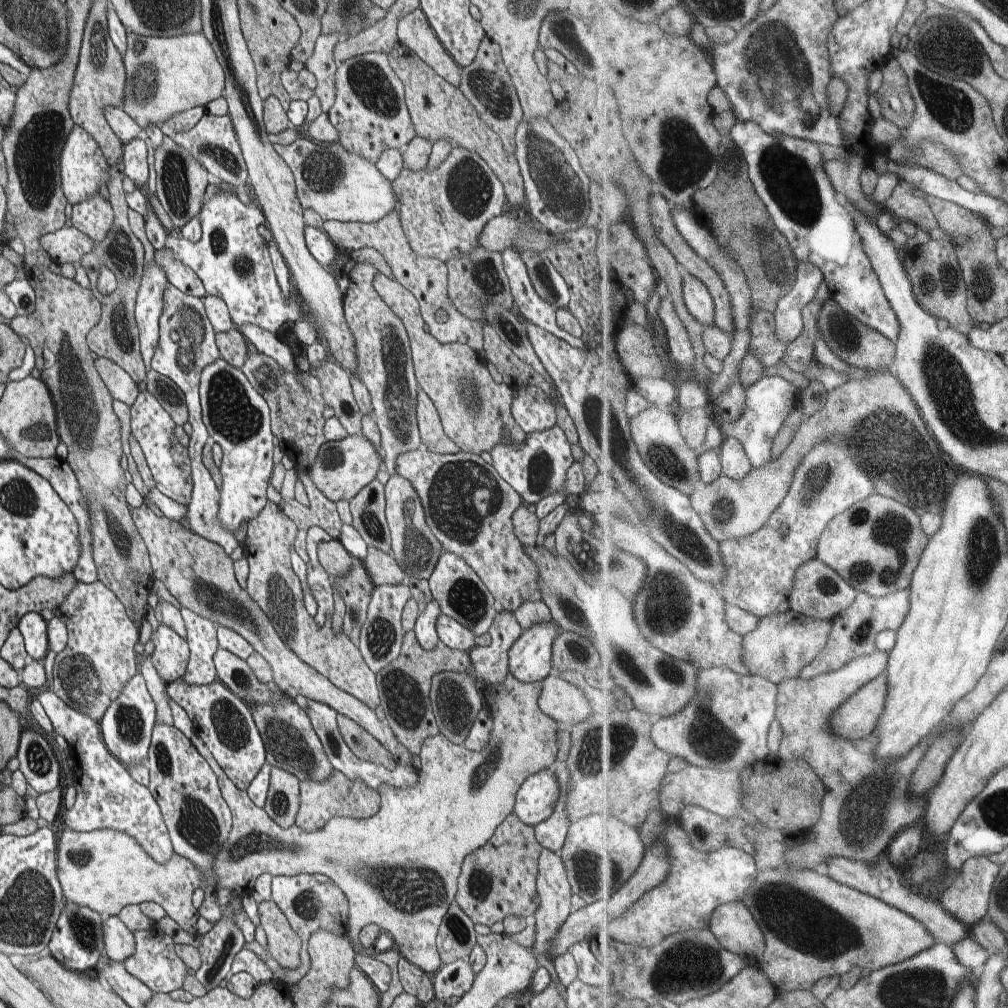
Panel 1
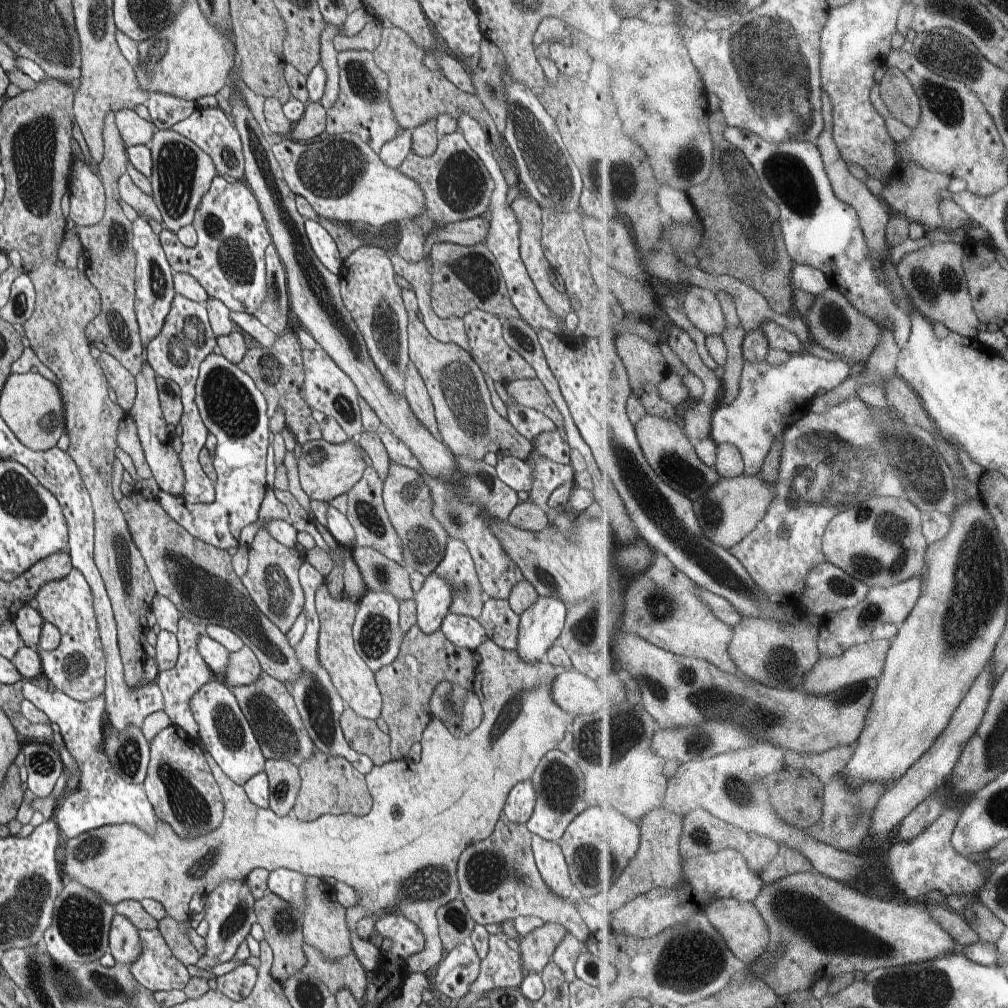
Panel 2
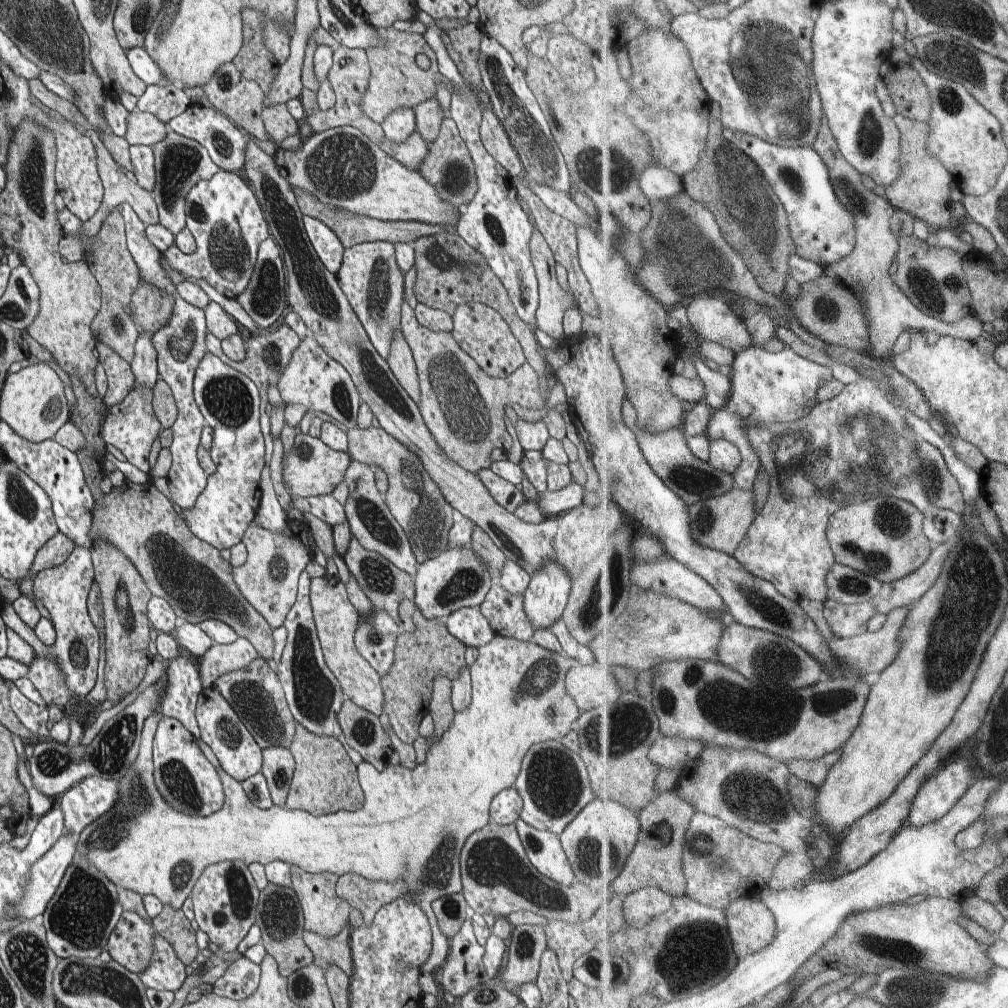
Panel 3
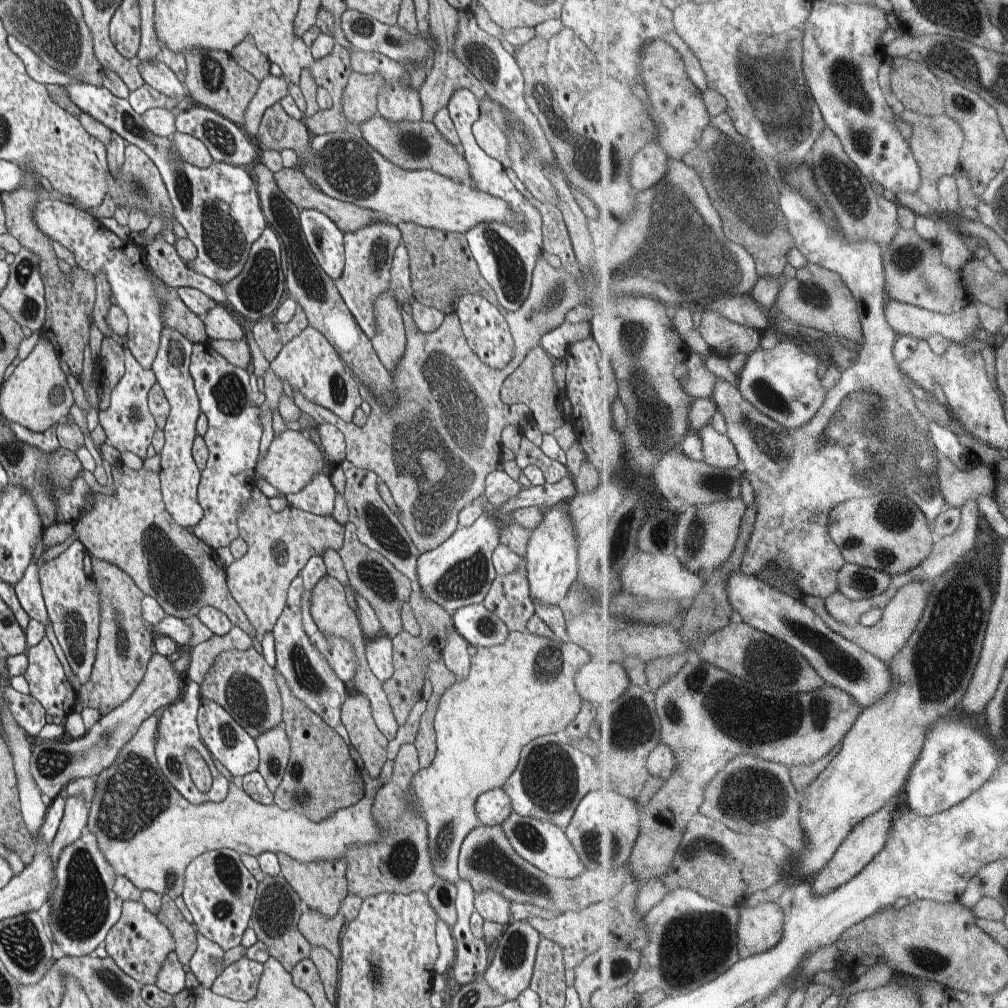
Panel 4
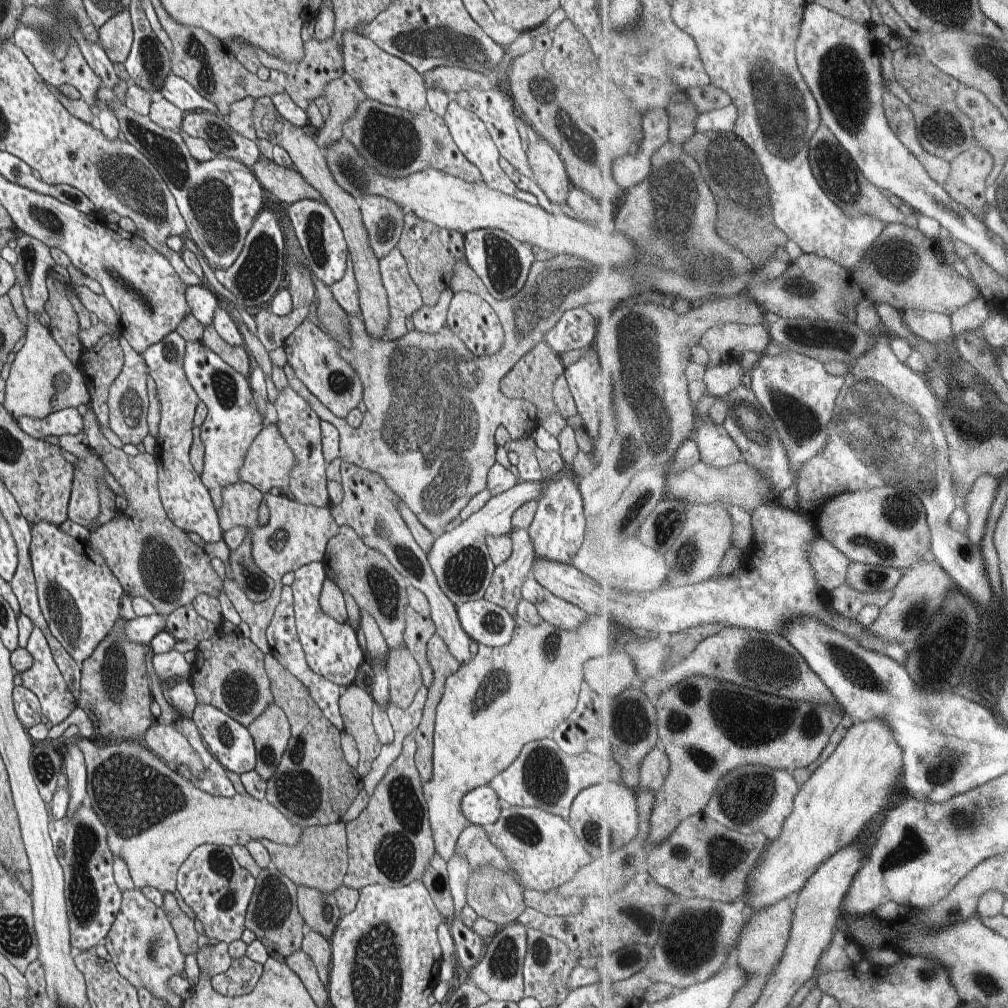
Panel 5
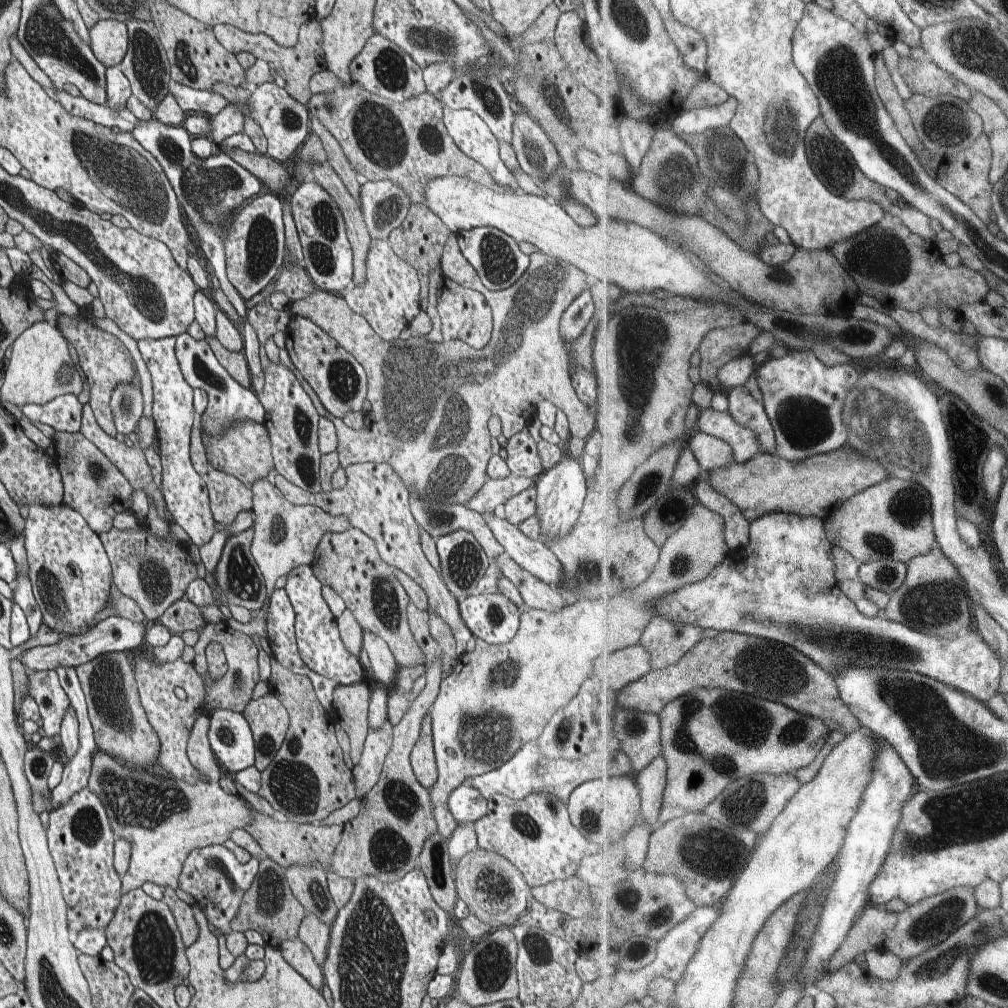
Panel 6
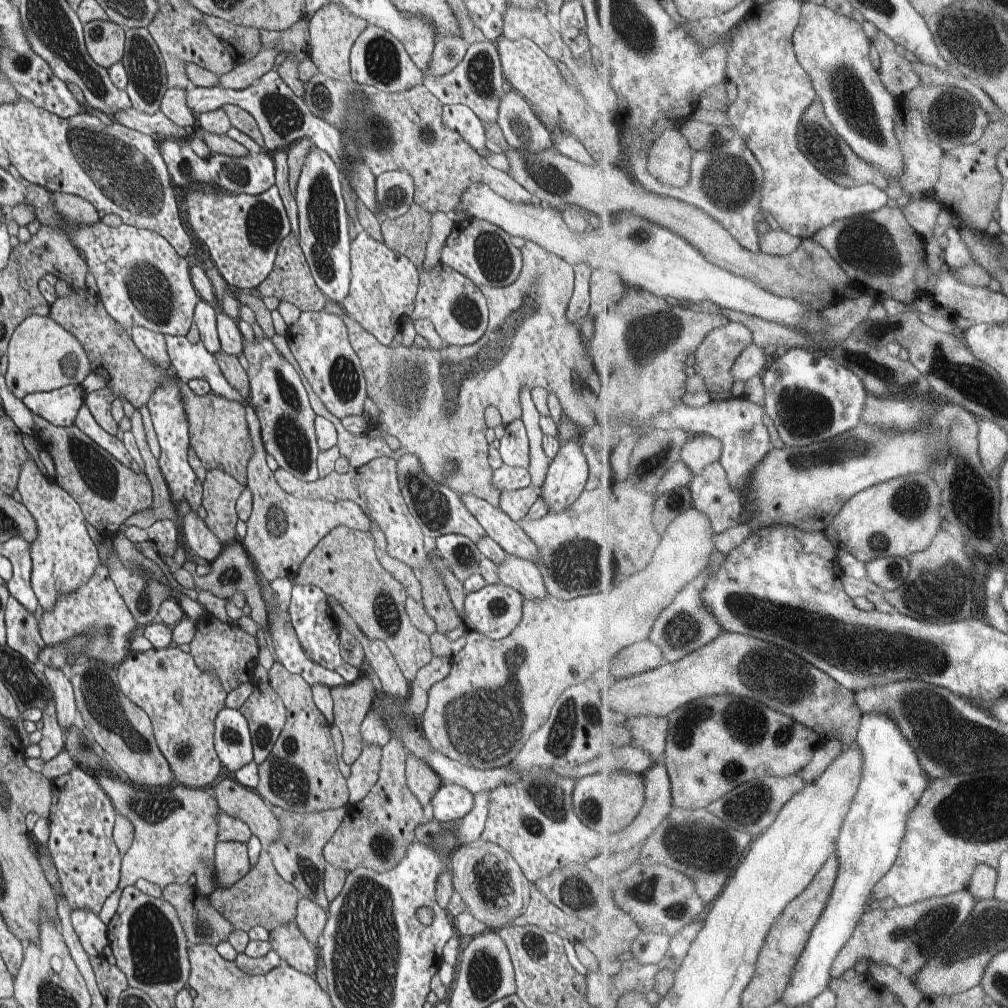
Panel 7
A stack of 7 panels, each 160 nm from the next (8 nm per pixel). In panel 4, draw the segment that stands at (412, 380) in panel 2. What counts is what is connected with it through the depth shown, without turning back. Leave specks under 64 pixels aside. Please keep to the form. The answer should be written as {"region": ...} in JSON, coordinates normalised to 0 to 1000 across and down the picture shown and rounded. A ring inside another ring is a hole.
{"region":[[[388,290],[379,291],[372,299],[374,330],[367,337],[388,372],[394,366],[404,344],[398,309]]]}

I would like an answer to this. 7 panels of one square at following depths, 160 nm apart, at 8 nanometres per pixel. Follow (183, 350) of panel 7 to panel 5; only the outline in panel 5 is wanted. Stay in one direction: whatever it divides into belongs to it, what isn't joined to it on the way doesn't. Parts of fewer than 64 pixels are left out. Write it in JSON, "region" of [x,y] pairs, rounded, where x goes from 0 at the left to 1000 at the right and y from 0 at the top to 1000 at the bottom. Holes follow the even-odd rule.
{"region":[[[199,337],[187,338],[184,346],[182,366],[197,397],[205,405],[204,415],[198,423],[199,436],[203,444],[198,474],[206,485],[216,508],[221,501],[220,485],[238,477],[237,469],[242,462],[247,442],[262,424],[261,415],[253,403],[252,389],[246,375],[224,361]]]}

